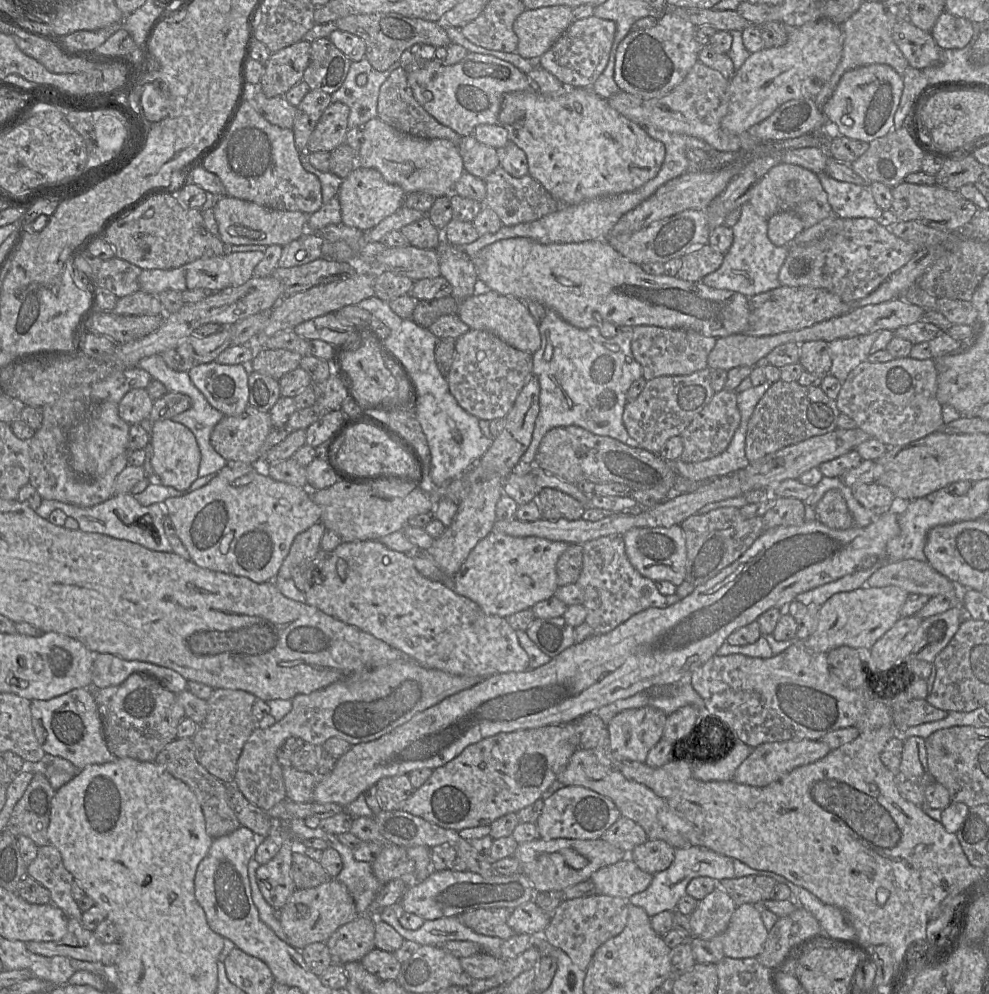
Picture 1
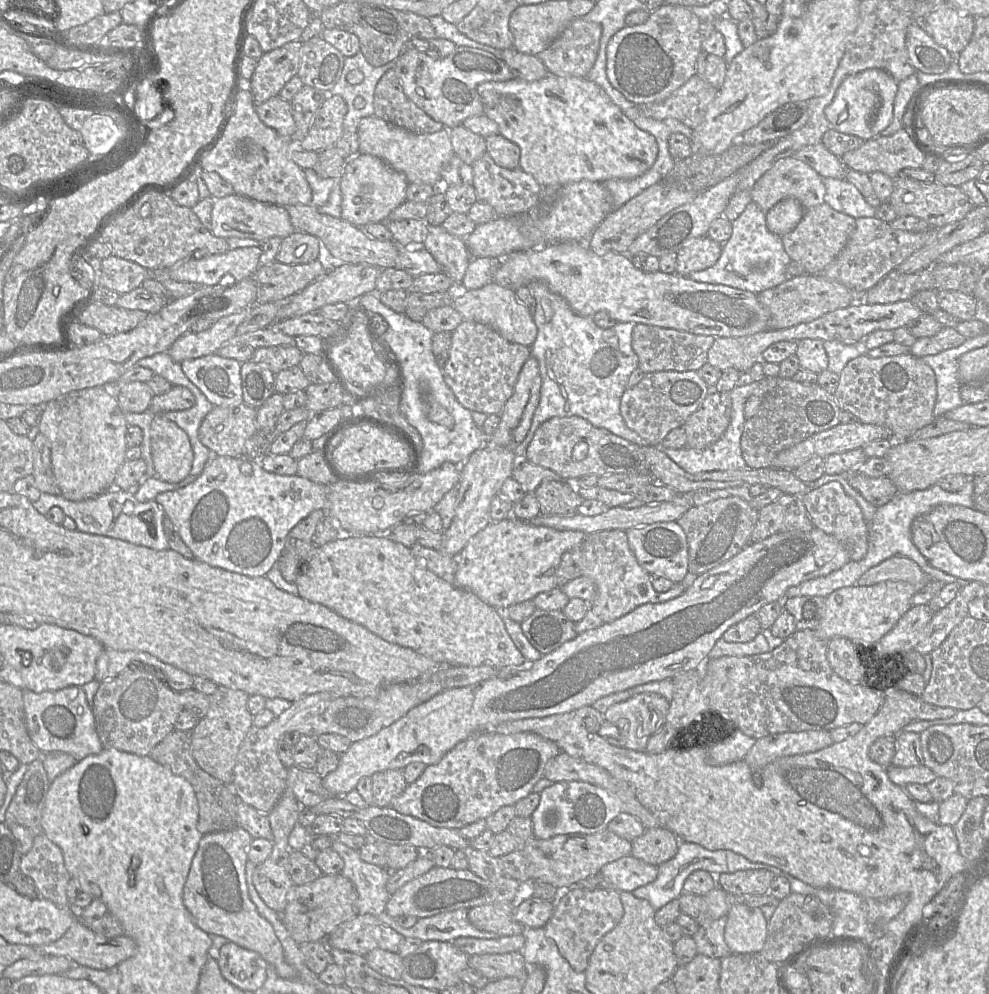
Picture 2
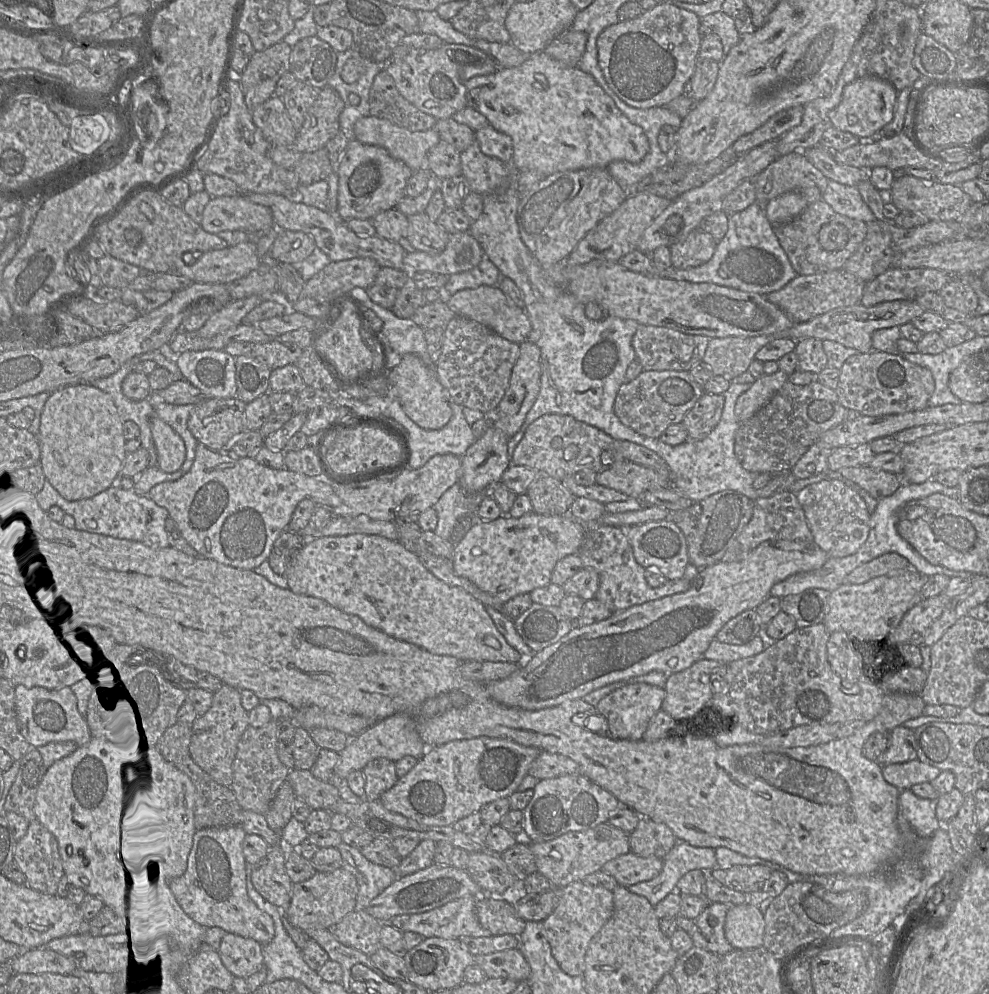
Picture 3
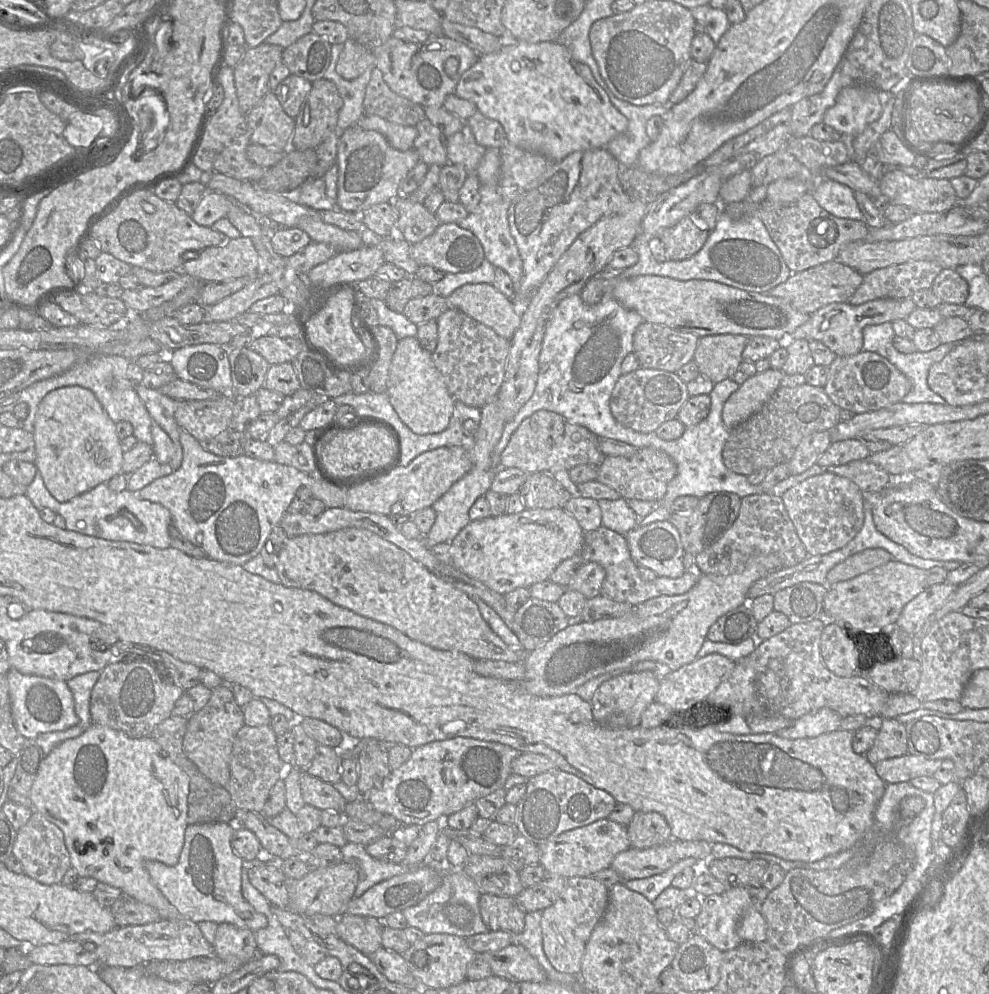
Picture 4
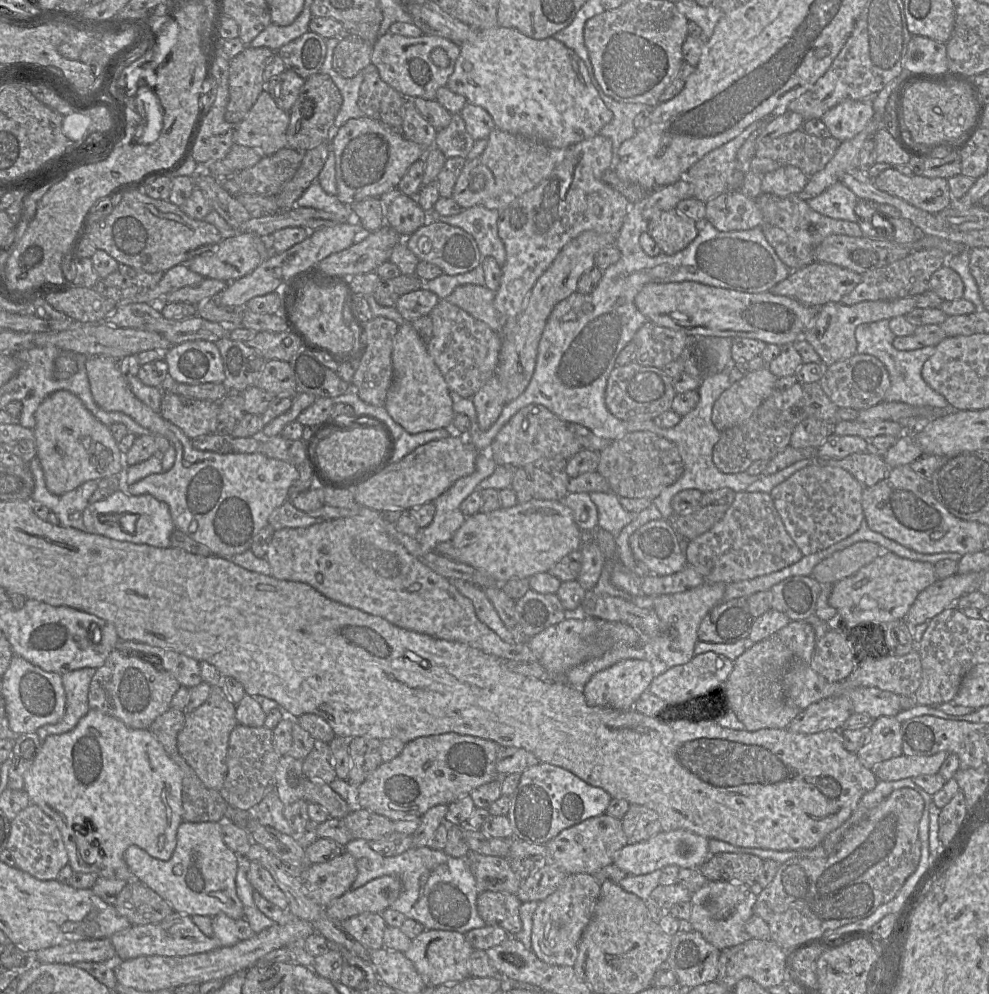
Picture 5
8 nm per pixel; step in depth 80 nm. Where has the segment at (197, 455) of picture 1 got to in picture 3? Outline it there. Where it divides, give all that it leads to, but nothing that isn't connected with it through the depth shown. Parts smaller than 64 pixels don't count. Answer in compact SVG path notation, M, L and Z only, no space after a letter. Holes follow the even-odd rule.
M158 417L152 421L152 436L158 468L166 473L178 471L186 457L185 443L181 436Z

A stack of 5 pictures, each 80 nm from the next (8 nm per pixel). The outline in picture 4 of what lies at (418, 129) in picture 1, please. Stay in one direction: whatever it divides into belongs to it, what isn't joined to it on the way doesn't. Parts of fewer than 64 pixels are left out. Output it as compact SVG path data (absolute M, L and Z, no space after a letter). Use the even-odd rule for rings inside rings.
M379 68L372 70L365 90L363 107L366 115L379 116L402 126L413 126L426 118L422 106L396 94L385 83Z

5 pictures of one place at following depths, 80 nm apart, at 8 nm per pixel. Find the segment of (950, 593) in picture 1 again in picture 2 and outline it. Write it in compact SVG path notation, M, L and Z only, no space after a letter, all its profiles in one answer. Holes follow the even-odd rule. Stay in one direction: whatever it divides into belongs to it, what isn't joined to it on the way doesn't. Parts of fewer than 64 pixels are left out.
M892 556L866 571L858 580L859 586L871 586L883 581L903 581L919 591L932 578L912 559L905 556Z

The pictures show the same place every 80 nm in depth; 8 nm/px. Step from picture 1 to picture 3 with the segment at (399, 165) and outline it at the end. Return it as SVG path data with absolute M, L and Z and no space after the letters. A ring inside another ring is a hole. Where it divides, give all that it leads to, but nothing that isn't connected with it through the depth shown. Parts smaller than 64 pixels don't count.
M371 115L356 121L352 137L363 144L384 148L390 156L404 162L413 172L427 169L428 152L440 141L435 128L411 131Z

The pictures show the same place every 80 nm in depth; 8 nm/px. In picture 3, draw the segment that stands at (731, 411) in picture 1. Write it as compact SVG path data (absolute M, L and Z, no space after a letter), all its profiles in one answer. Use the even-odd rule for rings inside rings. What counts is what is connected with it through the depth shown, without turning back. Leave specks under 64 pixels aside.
M704 393L683 418L688 438L702 440L707 437L719 423L724 404L723 394Z

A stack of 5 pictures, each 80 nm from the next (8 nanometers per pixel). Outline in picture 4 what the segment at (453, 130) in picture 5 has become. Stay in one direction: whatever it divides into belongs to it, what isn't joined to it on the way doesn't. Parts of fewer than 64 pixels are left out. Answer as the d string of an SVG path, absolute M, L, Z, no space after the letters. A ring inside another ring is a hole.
M465 123L464 127L447 138L447 159L449 163L461 165L468 174L476 173L486 148L479 145Z

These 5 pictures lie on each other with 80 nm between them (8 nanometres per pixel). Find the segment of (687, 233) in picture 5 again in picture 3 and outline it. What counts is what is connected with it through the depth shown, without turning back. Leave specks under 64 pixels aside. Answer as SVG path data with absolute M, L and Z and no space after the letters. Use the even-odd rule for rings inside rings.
M700 229L691 231L688 236L669 247L672 266L687 269L709 261L716 249L713 236Z

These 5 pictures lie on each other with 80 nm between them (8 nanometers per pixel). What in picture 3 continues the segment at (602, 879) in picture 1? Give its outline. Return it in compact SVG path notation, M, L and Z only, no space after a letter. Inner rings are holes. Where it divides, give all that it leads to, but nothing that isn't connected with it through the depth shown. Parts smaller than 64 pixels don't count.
M630 851L607 862L601 871L613 876L619 885L628 887L657 877L662 868L663 859L641 857Z

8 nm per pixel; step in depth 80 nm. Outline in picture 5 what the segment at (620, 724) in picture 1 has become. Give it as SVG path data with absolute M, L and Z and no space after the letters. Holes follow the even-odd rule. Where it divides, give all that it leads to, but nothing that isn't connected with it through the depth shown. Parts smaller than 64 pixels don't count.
M625 659L594 674L582 692L590 706L629 710L654 677L648 660Z

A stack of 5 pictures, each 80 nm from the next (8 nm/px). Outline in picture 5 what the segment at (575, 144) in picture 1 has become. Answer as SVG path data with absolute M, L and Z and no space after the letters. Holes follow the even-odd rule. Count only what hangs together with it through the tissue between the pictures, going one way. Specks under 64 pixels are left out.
M497 26L479 31L477 38L473 42L466 42L460 45L460 54L454 64L452 74L448 78L447 87L456 94L464 96L469 103L485 109L492 117L496 128L541 141L551 147L568 148L582 140L589 139L601 131L601 129L611 122L613 113L606 107L600 98L597 90L592 85L588 75L588 70L581 58L570 48L556 40L554 37L545 39L533 39L525 36L514 28Z

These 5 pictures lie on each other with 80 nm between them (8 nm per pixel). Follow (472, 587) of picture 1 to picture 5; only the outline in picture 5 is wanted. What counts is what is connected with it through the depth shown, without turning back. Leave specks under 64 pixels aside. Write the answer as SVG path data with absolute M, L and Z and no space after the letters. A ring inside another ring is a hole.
M531 500L510 508L466 517L451 542L457 550L457 560L492 575L501 584L513 577L530 578L534 574L548 572L569 553L580 549L585 534L575 523L572 510L562 501Z

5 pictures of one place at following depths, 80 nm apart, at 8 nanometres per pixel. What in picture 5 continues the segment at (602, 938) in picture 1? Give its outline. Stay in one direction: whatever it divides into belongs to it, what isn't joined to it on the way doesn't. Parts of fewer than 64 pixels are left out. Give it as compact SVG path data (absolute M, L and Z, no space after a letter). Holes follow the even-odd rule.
M569 874L555 892L538 903L533 915L531 947L540 960L550 965L574 966L580 939L599 899L600 884L593 874Z

